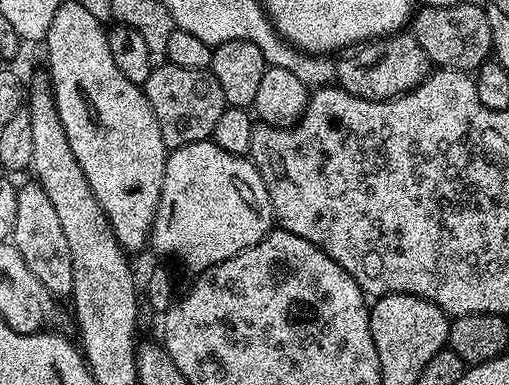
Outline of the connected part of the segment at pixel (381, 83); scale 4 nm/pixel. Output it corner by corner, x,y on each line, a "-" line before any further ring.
403,30
393,36
368,40
365,44
356,44
353,48
337,53
334,69
337,87
348,94
365,100
390,100
393,96
402,96
420,86
420,82
430,75
432,63
416,38

